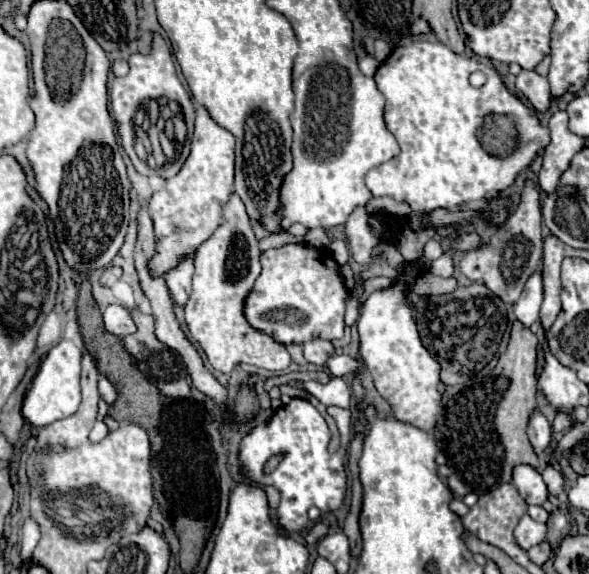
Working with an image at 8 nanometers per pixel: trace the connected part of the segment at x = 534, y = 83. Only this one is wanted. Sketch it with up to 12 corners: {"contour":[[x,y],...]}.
{"contour":[[521,70],[517,90],[545,114],[551,94],[547,78]]}

